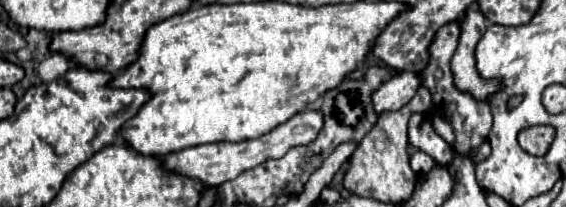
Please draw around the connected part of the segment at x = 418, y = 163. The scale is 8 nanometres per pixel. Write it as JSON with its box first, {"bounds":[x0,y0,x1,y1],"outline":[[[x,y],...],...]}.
{"bounds":[411,151,435,175],"outline":[[[415,151],[413,155],[411,155],[411,169],[417,173],[417,175],[425,175],[427,171],[431,171],[435,167],[435,161],[429,157],[429,155],[425,155],[423,151]]]}

